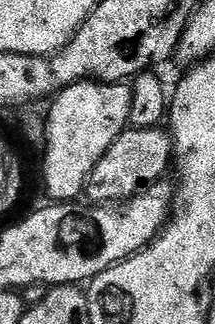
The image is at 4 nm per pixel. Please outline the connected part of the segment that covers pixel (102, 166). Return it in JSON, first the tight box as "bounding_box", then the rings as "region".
{"bounding_box":[87,127,173,203],"region":[[[126,127],[119,139],[111,143],[107,155],[95,163],[95,171],[91,171],[87,186],[88,200],[93,203],[124,203],[130,197],[136,197],[142,189],[162,180],[166,176],[165,172],[171,169],[173,160],[173,139],[164,128]]]}

